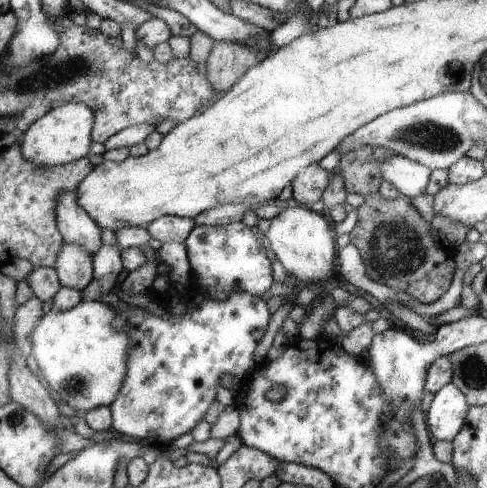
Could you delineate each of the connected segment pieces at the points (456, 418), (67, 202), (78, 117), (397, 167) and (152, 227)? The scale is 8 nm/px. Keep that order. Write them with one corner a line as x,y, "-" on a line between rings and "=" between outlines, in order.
454,382
440,388
432,404
427,406
426,424
429,434
436,440
454,441
466,426
471,404
466,394
=
77,189
68,190
60,196
59,202
59,228
65,241
82,244
94,254
100,252
100,248
104,247
104,228
84,208
80,202
80,192
=
68,102
42,116
26,134
24,154
28,160
47,166
66,165
92,154
93,134
98,118
96,110
84,102
=
396,155
380,164
380,172
382,179
390,182
400,195
413,199
426,192
433,171
428,166
=
175,215
160,216
145,227
150,237
159,240
162,244
184,243
194,228
195,224
192,219

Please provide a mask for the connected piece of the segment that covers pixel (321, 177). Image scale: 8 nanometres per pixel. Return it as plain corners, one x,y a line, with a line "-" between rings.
317,163
310,164
292,180
292,199
301,206
311,207
323,199
324,192
330,185
330,172

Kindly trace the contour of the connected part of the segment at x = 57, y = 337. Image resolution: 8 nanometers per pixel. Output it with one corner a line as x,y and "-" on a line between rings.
110,299
83,301
71,310
50,311
36,332
32,332
32,356
36,358
46,382
82,415
104,405
112,407
119,400
127,380
131,352
129,326
126,324
126,328
118,332
112,326
116,318
118,312
111,308

